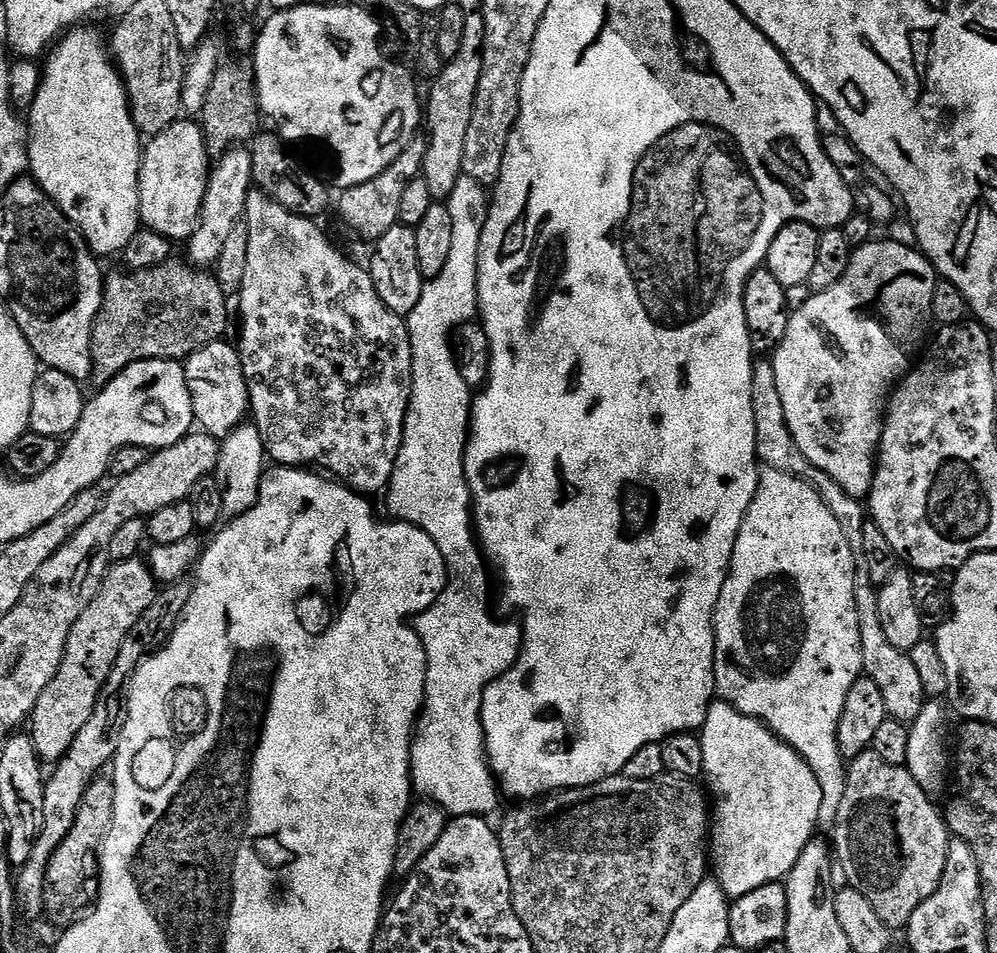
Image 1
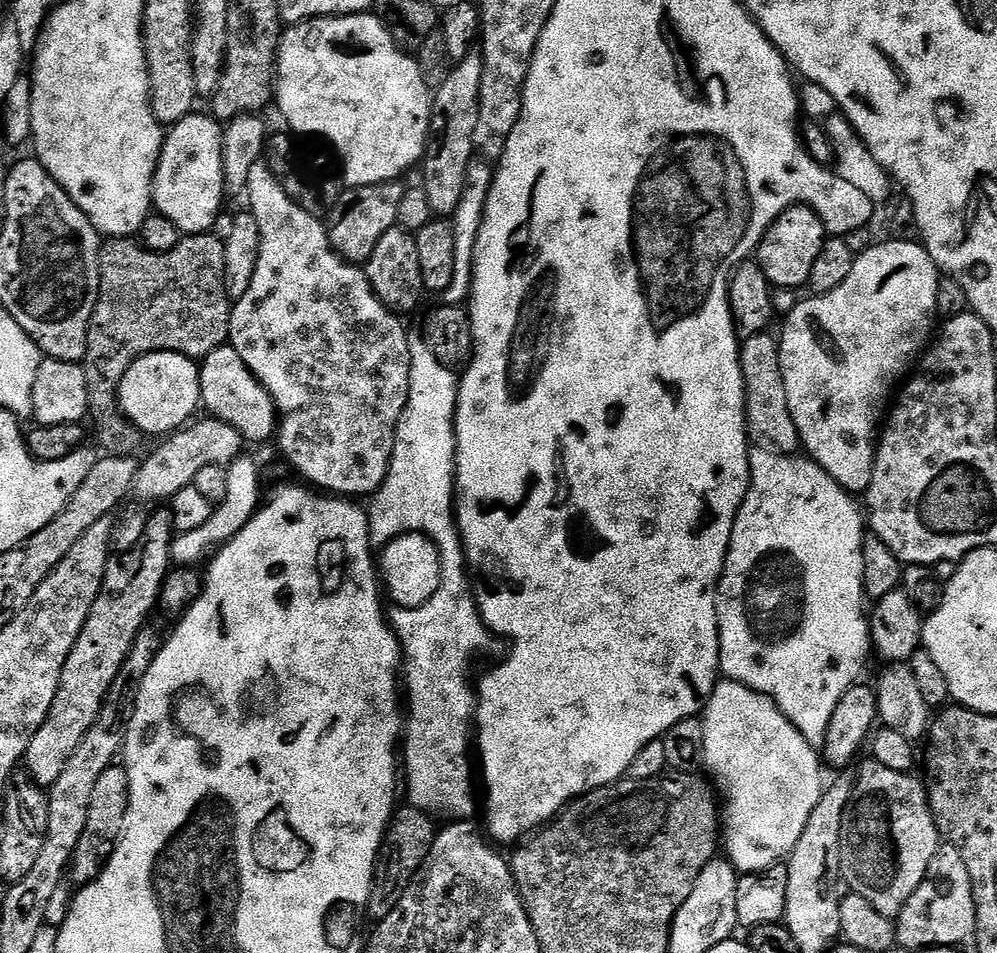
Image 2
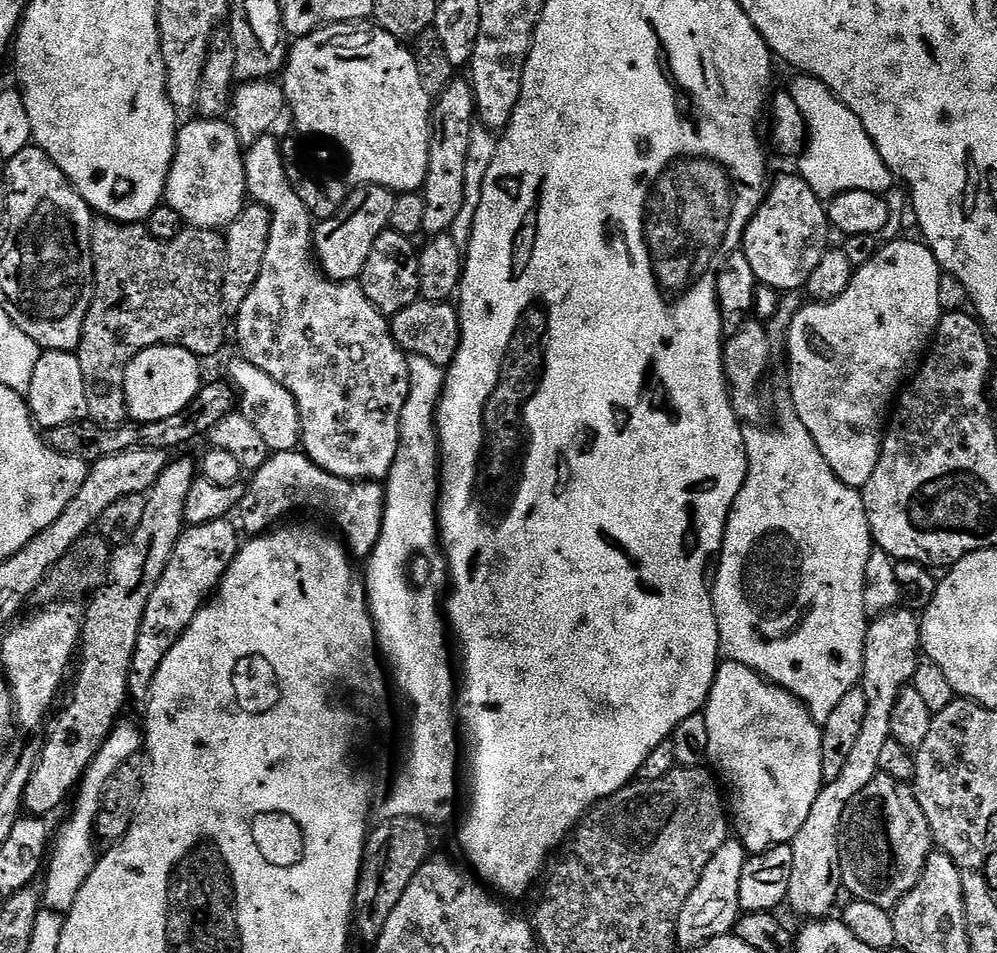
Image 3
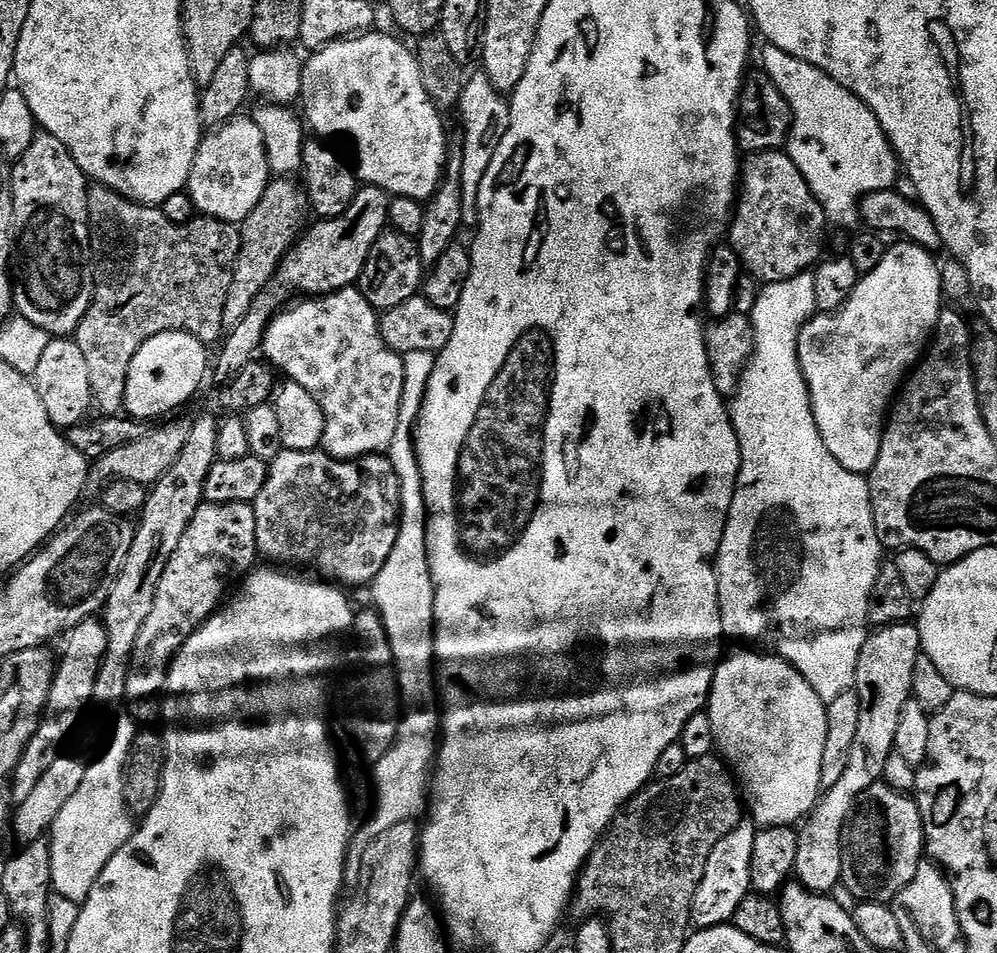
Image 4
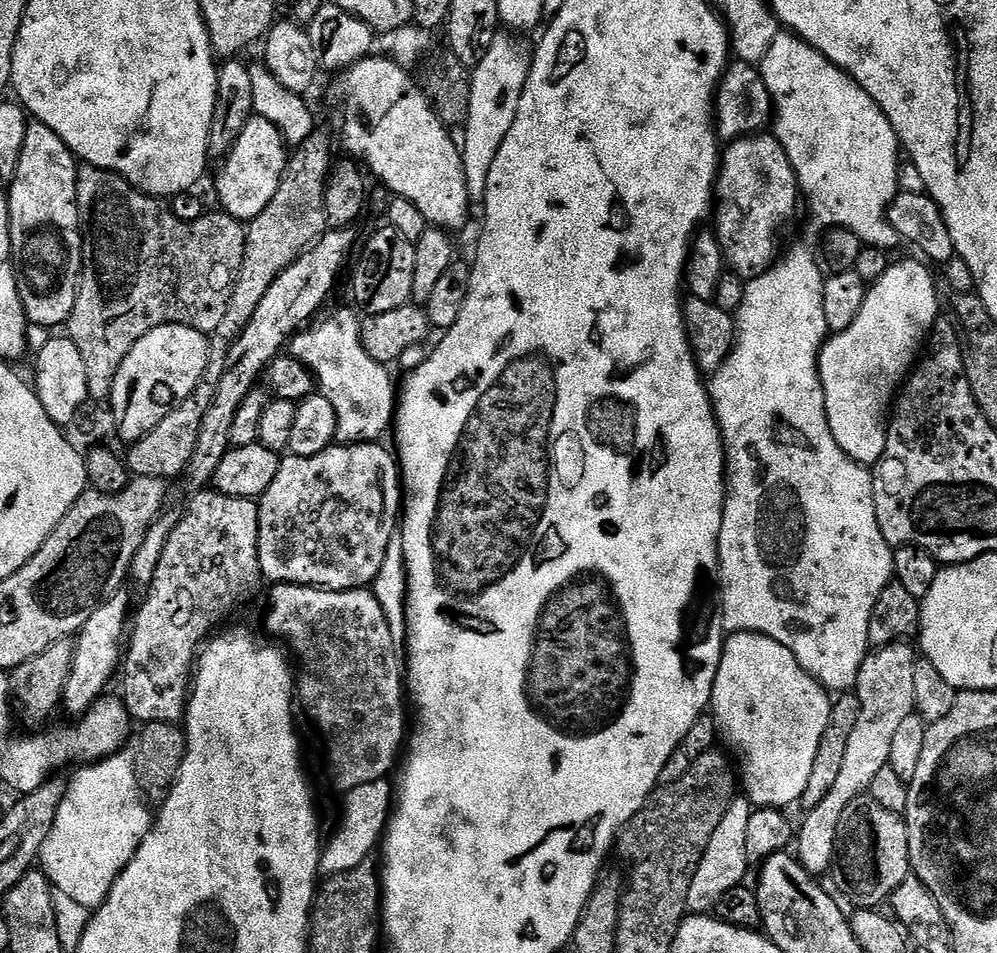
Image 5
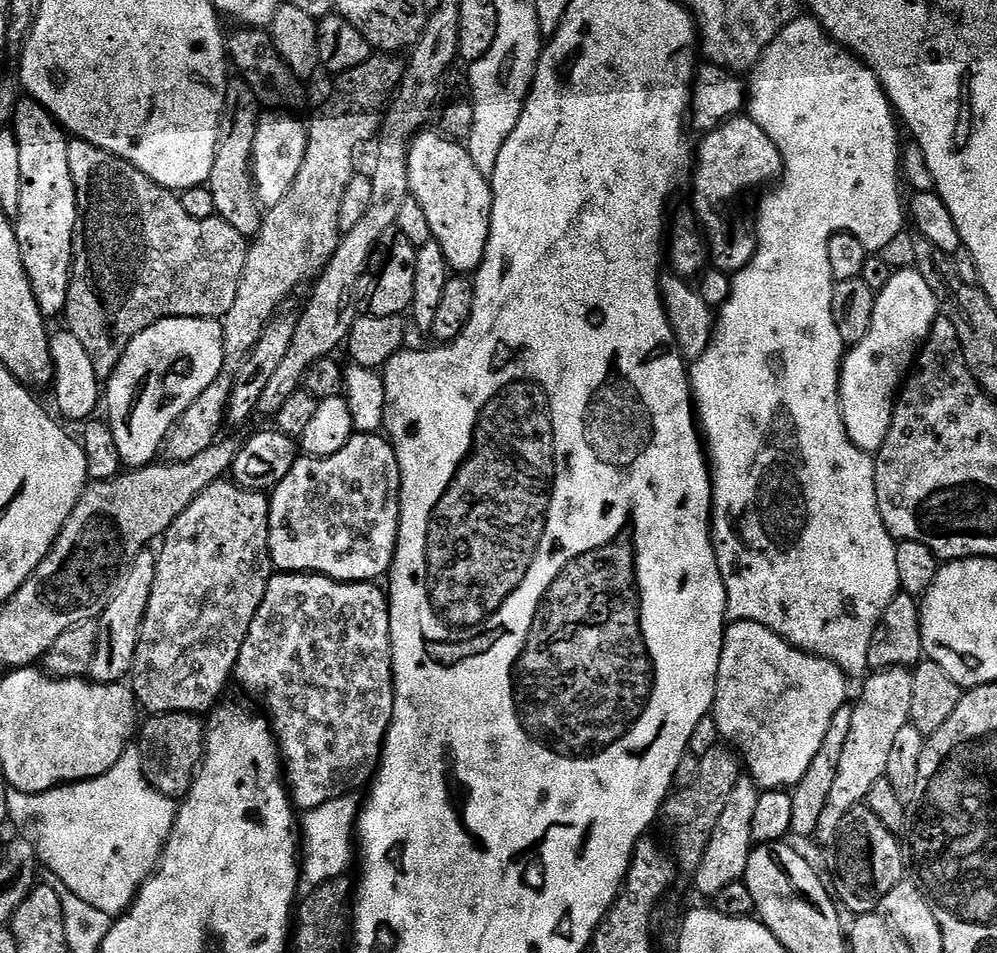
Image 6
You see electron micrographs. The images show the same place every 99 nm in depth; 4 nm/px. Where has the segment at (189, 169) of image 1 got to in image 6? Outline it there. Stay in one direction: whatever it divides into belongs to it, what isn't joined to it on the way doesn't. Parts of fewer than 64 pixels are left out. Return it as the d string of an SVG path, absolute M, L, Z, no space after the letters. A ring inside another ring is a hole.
M272 110L261 115L258 122L258 134L252 143L252 174L254 177L254 195L265 209L278 206L282 198L294 186L298 170L302 170L302 158L306 158L308 129L305 121L295 120L280 110Z

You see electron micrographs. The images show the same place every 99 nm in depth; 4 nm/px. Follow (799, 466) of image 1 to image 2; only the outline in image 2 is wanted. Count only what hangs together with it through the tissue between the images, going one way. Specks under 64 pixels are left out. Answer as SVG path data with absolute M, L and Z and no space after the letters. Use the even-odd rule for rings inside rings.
M770 332L751 336L740 347L740 365L743 368L745 408L749 435L768 440L779 453L795 455L801 449L800 435L790 414L786 382L782 376L779 339Z

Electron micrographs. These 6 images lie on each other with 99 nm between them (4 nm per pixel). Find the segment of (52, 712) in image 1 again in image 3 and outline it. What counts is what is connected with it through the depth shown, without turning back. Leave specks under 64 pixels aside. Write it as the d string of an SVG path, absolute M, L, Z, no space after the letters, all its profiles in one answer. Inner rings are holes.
M173 459L165 466L163 474L156 479L154 486L146 493L148 498L146 514L142 517L138 530L134 530L132 537L113 551L104 587L87 601L82 625L82 643L78 648L80 669L76 672L76 681L72 684L72 693L69 694L64 709L56 716L56 725L53 726L48 741L40 748L40 757L36 759L34 774L30 774L30 782L26 784L24 791L24 812L29 816L48 818L51 817L51 812L58 811L67 800L69 803L70 797L79 789L90 762L94 762L98 750L102 750L106 738L121 719L120 711L123 710L124 703L129 703L128 676L132 672L134 646L138 642L142 614L150 602L150 594L154 594L154 586L158 586L170 562L170 554L181 532L186 527L184 503L190 494L192 481L197 479L197 476L197 461L195 464L192 460Z

